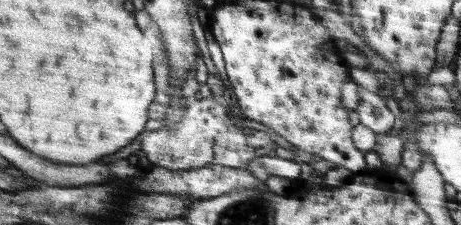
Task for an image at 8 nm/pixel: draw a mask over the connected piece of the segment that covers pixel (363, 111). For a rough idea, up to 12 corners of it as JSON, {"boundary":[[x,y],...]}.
{"boundary":[[359,86],[359,123],[386,133],[396,115],[385,98]]}

